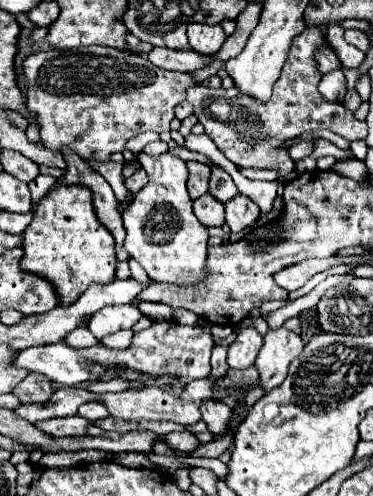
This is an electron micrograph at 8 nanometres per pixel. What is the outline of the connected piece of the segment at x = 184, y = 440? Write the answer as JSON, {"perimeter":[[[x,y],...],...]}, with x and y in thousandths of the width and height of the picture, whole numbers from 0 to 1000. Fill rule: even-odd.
{"perimeter":[[[493,867],[493,871],[456,871],[456,875],[445,875],[445,895],[456,903],[483,907],[488,915],[504,915],[504,911],[525,907],[542,891],[520,875],[509,875],[509,871]]]}

